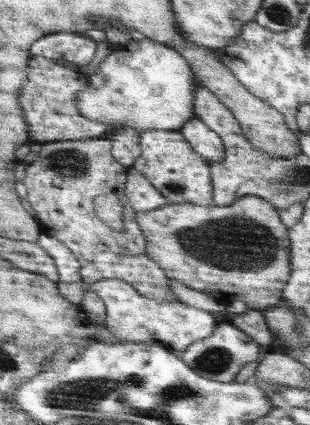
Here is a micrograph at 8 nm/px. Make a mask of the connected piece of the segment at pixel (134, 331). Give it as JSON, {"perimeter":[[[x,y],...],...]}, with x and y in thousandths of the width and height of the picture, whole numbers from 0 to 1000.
{"perimeter":[[[342,654],[303,666],[271,664],[271,685],[297,685],[323,699],[339,720],[342,769],[374,798],[394,798],[394,805],[510,809],[577,833],[606,812],[677,793],[700,765],[684,734],[632,727],[581,708],[542,713],[477,704],[400,659]]]}

